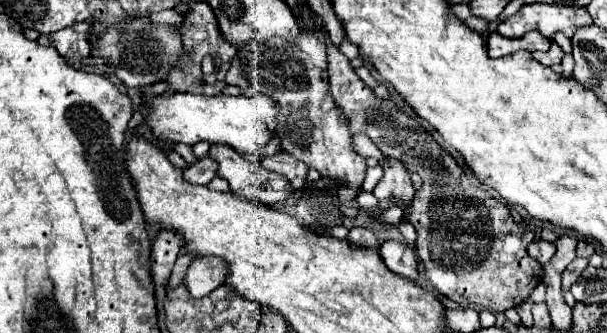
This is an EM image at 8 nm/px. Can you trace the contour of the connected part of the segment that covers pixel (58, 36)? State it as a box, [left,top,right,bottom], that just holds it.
[37,22,91,64]

